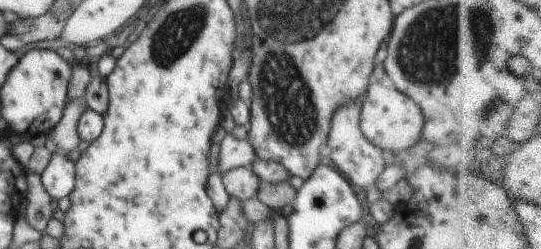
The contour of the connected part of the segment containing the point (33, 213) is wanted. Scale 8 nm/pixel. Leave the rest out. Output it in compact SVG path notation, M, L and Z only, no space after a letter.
M31 169L25 172L28 181L28 190L25 196L28 199L27 211L25 213L26 222L34 230L44 232L46 224L52 217L52 198L42 186L41 175L32 173Z

